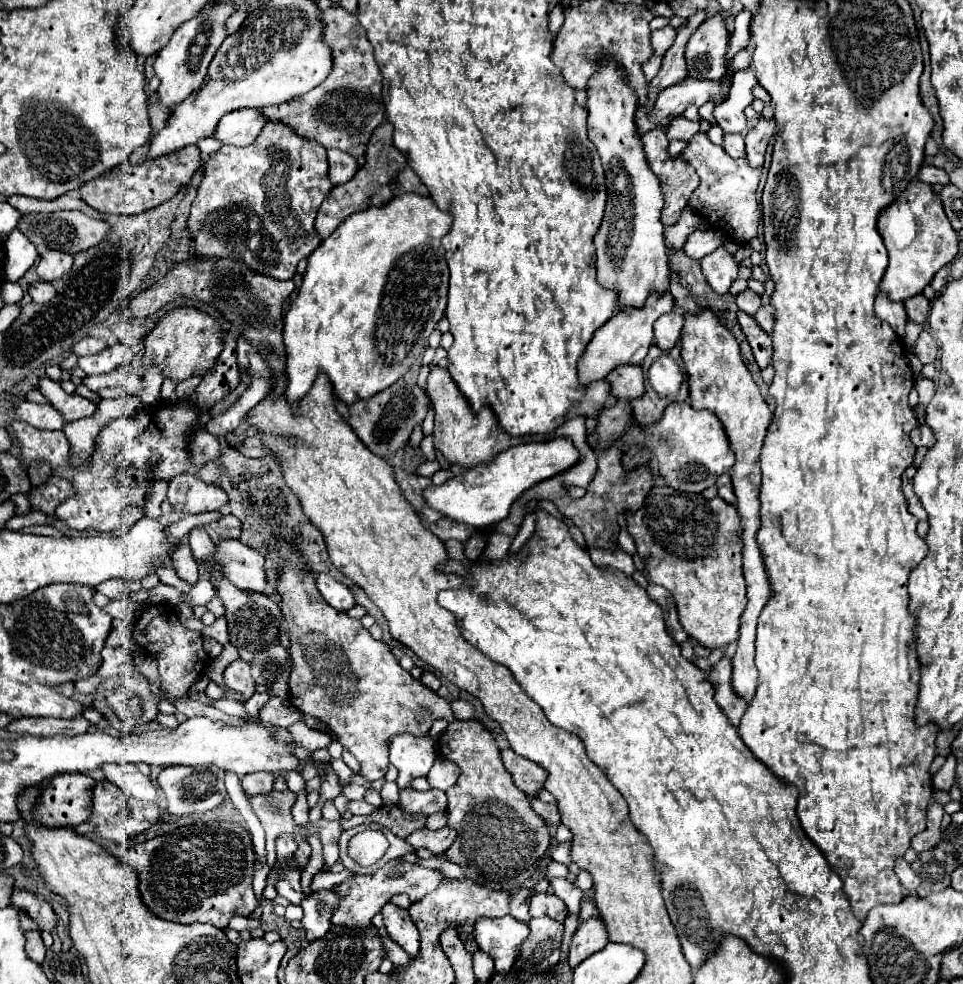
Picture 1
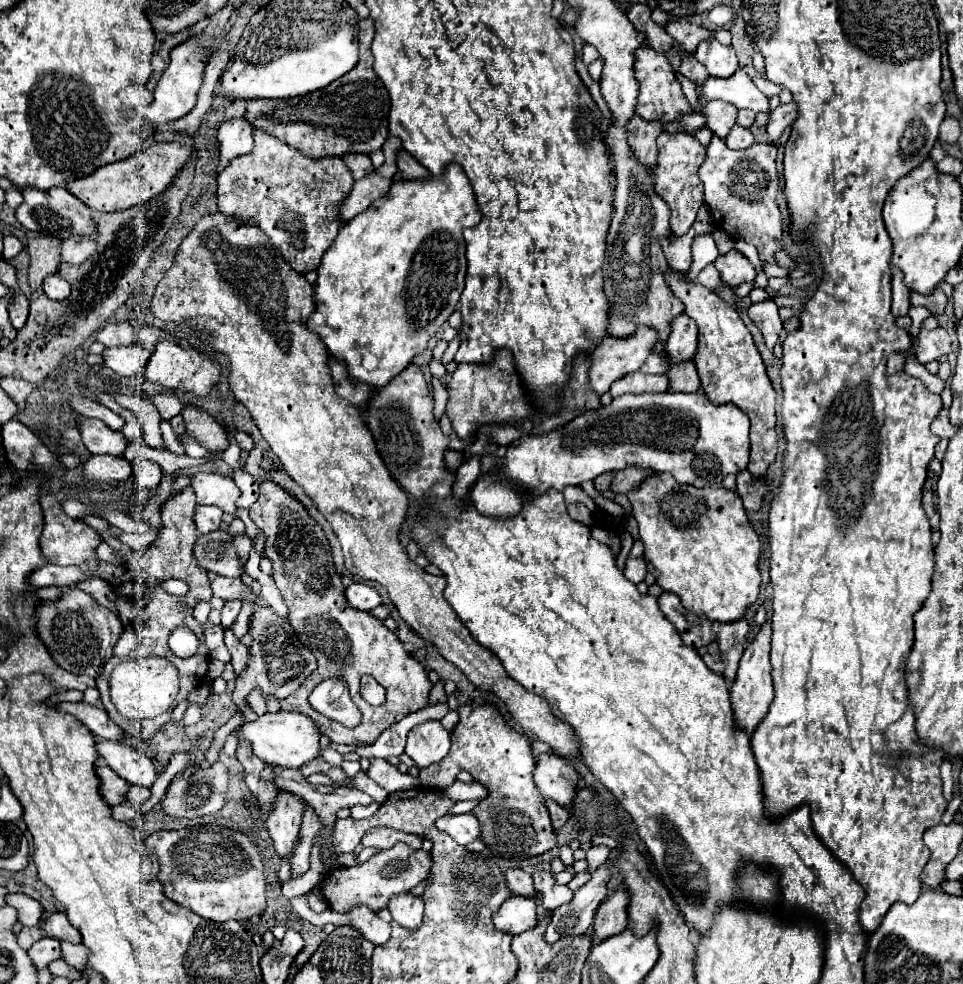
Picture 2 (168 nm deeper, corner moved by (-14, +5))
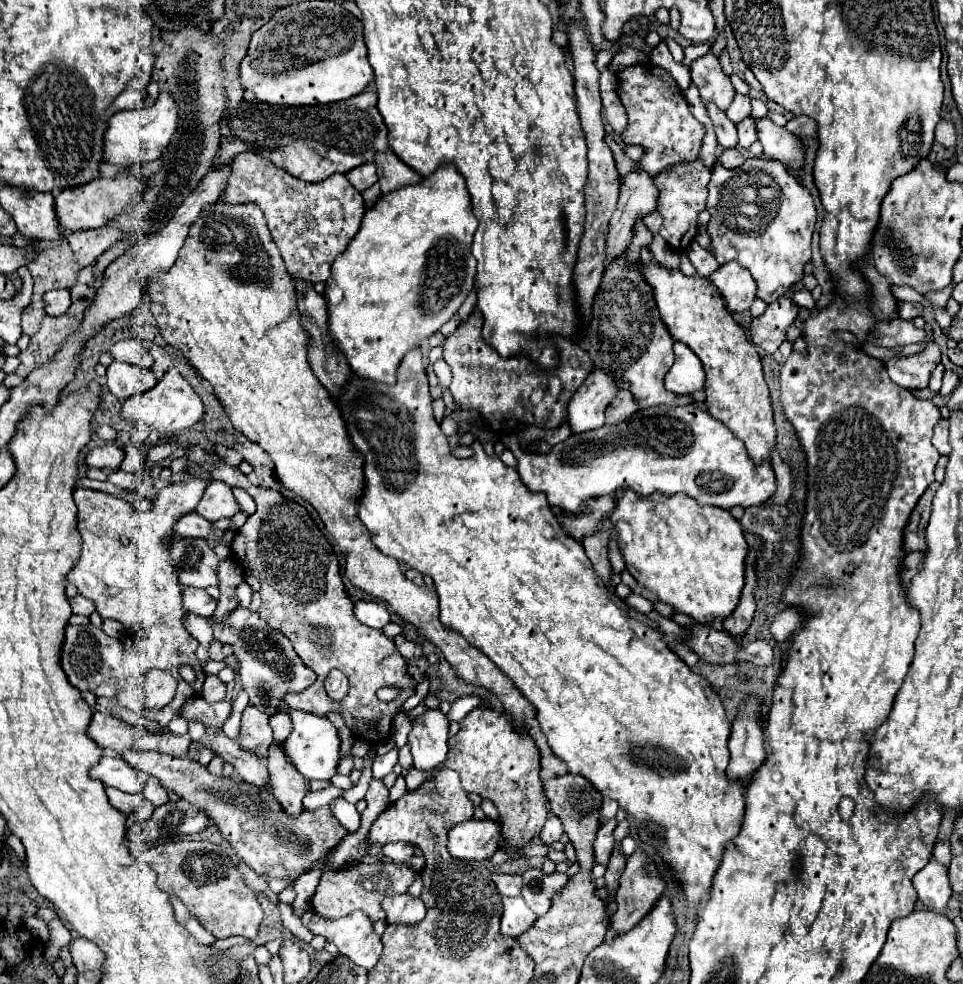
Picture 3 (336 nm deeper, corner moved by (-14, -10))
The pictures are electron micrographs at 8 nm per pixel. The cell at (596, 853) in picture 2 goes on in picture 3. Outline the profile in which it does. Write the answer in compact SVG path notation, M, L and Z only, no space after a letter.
M608 819L602 823L598 835L596 835L596 841L594 841L594 853L596 853L596 863L602 863L606 865L608 863L608 857L612 853L612 847L614 847L614 837L612 837L612 831L616 829L618 821L616 819Z

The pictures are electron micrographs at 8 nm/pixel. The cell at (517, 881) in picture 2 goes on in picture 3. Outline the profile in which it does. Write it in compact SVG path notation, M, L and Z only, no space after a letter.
M492 875L494 885L498 887L500 895L508 895L508 897L516 897L520 895L520 887L522 887L522 877L520 875Z

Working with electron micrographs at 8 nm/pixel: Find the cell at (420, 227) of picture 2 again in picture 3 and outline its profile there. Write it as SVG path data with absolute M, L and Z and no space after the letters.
M442 163L432 175L424 177L418 185L406 185L400 187L396 191L390 191L386 195L382 195L376 203L376 207L372 207L370 211L366 211L364 219L362 219L362 227L356 233L356 237L352 239L352 243L346 247L344 253L340 253L332 265L332 275L326 281L326 298L328 303L328 311L330 311L330 327L332 327L332 337L336 339L336 343L340 343L340 351L344 351L344 357L348 359L350 367L354 373L358 373L364 379L372 379L376 383L396 383L396 369L404 357L404 353L408 353L412 347L418 347L424 339L428 339L432 333L436 333L448 319L452 319L452 315L458 311L458 307L464 303L466 295L472 291L474 287L474 277L476 277L476 259L470 251L472 247L472 237L474 231L478 227L478 219L472 213L472 201L470 201L470 193L466 189L466 181L462 177L462 173L452 165L452 163Z

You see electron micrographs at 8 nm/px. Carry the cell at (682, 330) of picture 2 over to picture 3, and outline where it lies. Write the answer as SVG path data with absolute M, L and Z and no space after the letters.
M684 343L674 345L674 365L666 375L666 389L674 395L690 395L704 389L704 369L700 359Z

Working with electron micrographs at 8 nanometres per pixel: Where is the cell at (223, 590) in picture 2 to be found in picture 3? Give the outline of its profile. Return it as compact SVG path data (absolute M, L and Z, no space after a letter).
M182 587L182 607L194 615L208 617L208 615L214 615L216 601L206 591L200 591L194 587Z

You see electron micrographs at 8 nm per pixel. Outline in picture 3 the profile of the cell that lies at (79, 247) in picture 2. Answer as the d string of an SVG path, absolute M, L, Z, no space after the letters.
M106 225L98 229L88 229L88 231L74 231L68 235L68 243L80 267L86 267L86 265L92 265L96 257L102 255L112 243L122 239L122 235L124 233L120 229Z

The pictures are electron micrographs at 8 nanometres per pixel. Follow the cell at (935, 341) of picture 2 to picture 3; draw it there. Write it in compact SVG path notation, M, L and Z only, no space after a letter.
M928 343L922 353L886 361L886 371L896 385L912 391L928 387L928 379L936 363L940 363L940 347L936 343Z

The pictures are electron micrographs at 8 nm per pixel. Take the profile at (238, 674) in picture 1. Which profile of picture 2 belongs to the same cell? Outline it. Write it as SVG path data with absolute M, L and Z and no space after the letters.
M226 630L224 632L224 642L232 654L232 668L236 674L242 674L246 670L246 664L248 664L248 646L244 646L234 634L232 630Z

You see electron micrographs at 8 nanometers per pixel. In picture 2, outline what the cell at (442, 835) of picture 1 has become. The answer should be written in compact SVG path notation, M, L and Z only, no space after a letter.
M458 814L458 816L444 816L436 820L436 828L452 836L458 844L466 846L468 842L480 836L480 824L472 814Z

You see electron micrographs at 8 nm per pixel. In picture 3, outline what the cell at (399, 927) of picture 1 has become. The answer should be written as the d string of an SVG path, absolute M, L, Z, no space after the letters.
M410 893L384 897L380 905L386 911L386 923L418 923L426 915L422 899L416 899Z

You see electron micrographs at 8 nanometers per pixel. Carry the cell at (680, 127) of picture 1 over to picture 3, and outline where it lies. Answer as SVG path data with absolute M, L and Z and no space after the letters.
M736 95L734 101L730 103L726 115L734 121L740 123L742 119L746 119L750 115L750 97L748 95Z

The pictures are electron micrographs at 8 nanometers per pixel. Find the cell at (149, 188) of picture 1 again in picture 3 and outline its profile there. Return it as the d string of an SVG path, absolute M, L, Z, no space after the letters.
M128 175L128 177L116 177L116 179L92 179L86 185L62 189L54 197L56 219L66 233L104 227L112 217L116 217L122 209L126 209L132 203L132 195L136 195L140 187L144 187L144 179Z

